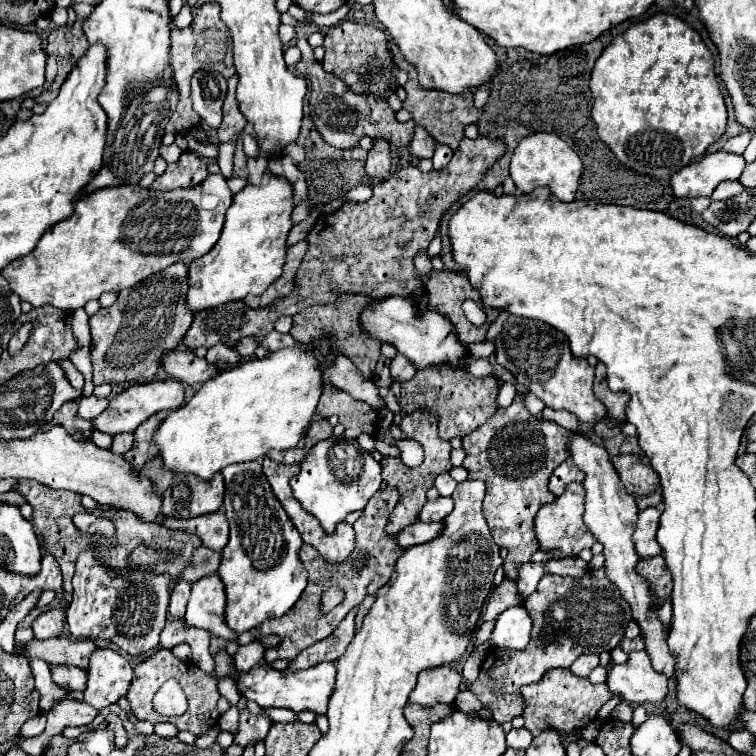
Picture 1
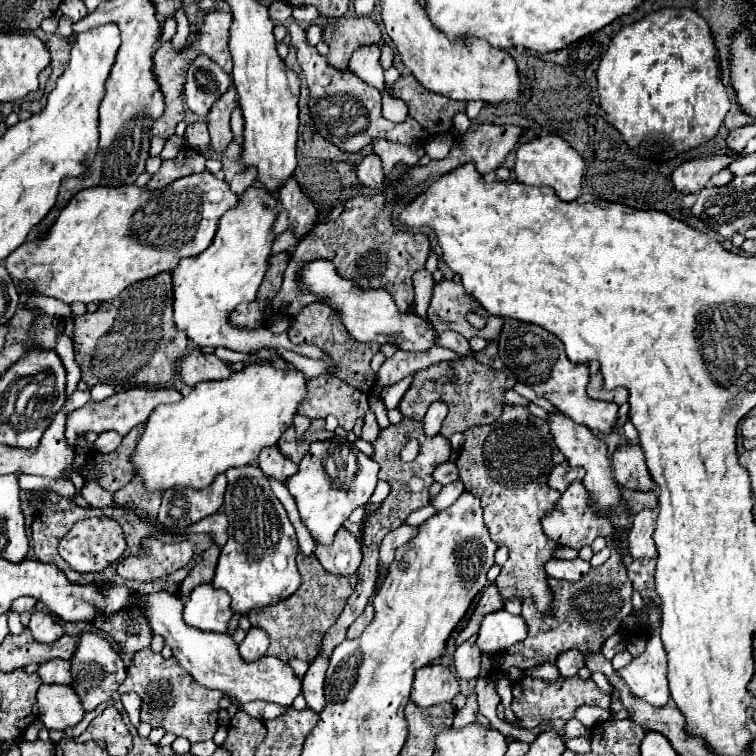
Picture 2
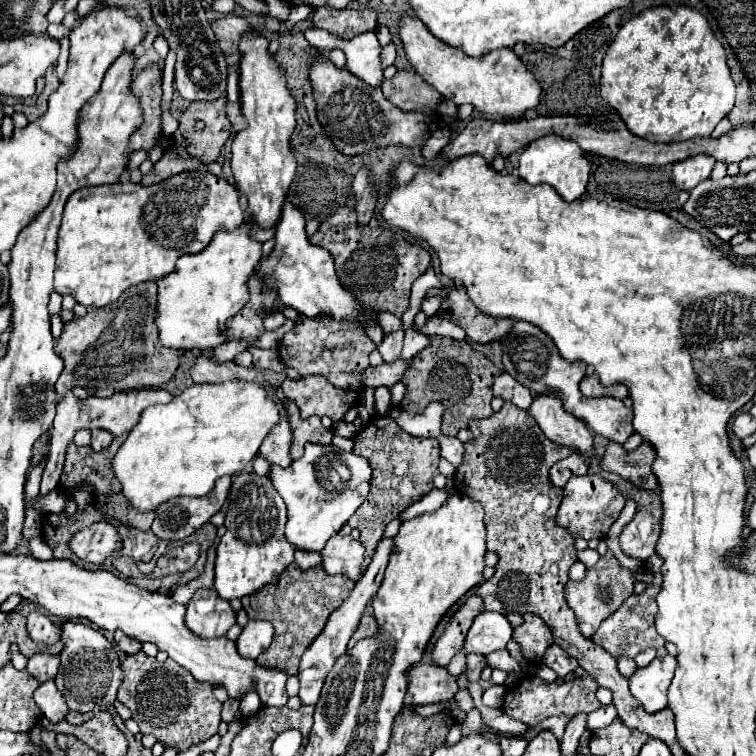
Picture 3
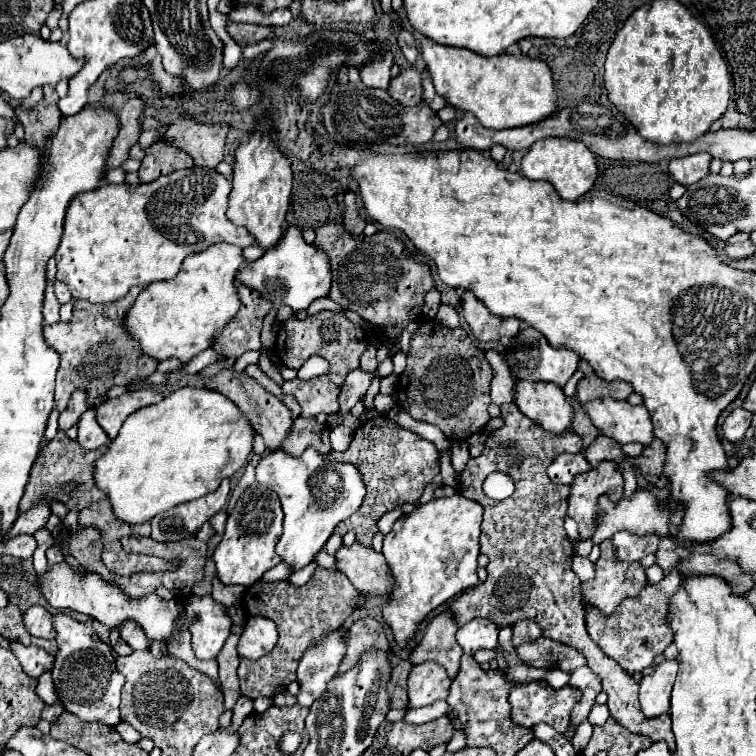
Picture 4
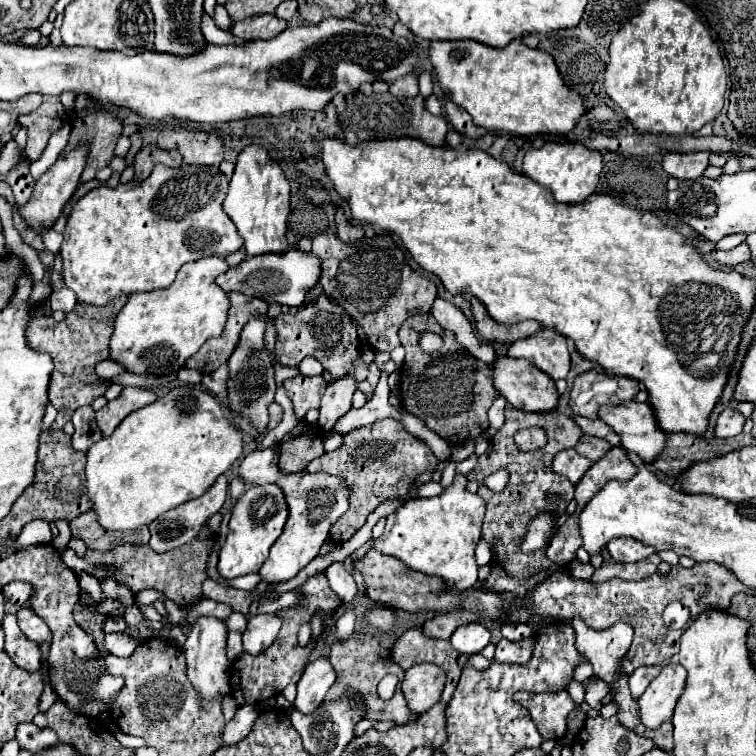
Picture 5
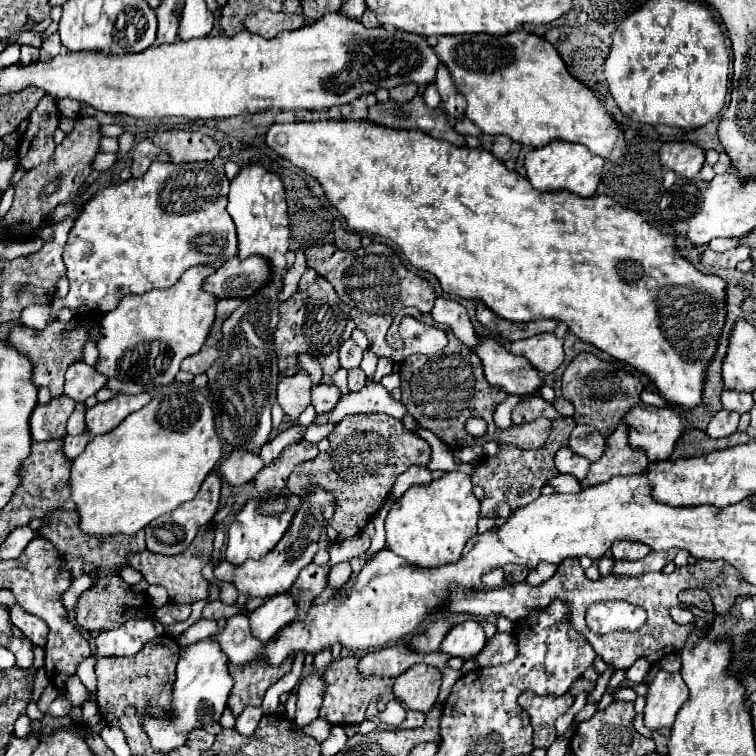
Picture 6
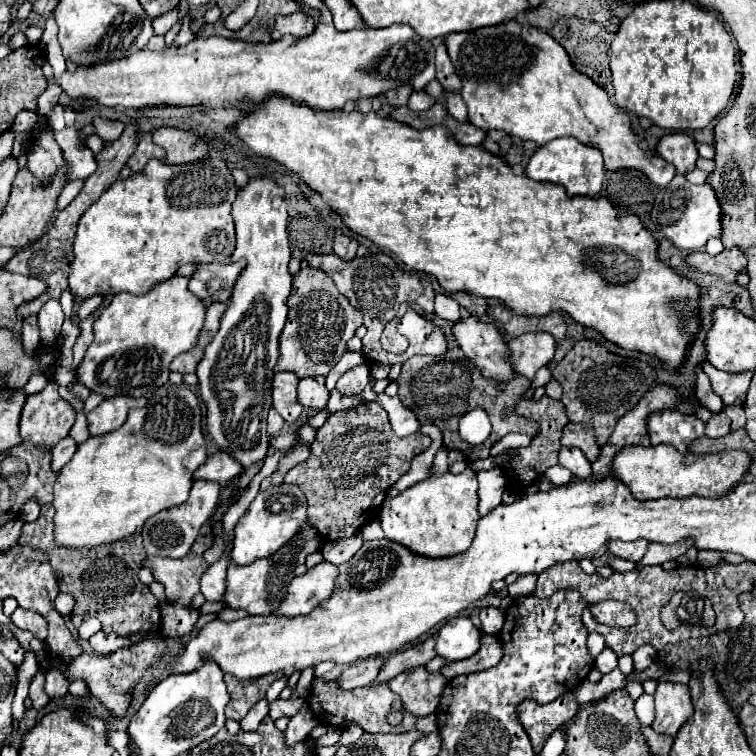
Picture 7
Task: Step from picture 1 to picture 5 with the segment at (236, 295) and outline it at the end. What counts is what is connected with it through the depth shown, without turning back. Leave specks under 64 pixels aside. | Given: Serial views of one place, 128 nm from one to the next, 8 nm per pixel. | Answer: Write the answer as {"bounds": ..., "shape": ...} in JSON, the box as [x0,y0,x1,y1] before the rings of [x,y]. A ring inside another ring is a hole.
{"bounds":[110,256,228,376],"shape":[[[208,256],[204,260],[184,264],[170,288],[132,294],[114,320],[114,334],[110,338],[110,360],[120,364],[130,374],[168,376],[170,372],[178,372],[184,366],[184,360],[194,356],[208,338],[220,336],[226,324],[228,296],[214,284],[214,278],[226,270],[228,264],[224,262],[222,256]]]}

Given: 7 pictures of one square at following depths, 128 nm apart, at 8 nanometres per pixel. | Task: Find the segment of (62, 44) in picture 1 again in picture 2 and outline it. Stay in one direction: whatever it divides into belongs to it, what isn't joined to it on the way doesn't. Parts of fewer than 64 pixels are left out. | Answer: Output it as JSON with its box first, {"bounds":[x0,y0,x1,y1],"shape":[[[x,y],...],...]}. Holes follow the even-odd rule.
{"bounds":[44,34,74,96],"shape":[[[52,34],[46,42],[50,54],[52,54],[52,76],[50,80],[46,82],[46,88],[44,88],[44,96],[54,88],[58,76],[64,72],[64,68],[68,66],[68,58],[70,58],[70,46],[72,46],[72,40],[74,36],[70,36],[68,40],[64,40],[60,34]]]}

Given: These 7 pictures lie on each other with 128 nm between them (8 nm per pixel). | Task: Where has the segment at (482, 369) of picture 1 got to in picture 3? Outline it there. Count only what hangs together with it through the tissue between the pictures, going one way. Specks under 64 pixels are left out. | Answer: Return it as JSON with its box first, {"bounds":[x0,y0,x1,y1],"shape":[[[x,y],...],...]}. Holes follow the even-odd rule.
{"bounds":[360,358,410,388],"shape":[[[398,358],[392,364],[380,364],[376,368],[370,366],[360,374],[360,382],[362,382],[362,386],[374,386],[374,388],[394,386],[402,378],[402,374],[408,366],[410,366],[410,362],[404,362],[402,358]]]}

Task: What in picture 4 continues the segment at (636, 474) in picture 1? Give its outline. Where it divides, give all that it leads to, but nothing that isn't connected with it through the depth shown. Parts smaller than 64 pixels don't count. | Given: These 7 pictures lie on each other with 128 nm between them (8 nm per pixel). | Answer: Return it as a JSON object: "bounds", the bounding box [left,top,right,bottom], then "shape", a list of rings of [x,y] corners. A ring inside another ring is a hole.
{"bounds":[584,434,668,488],"shape":[[[600,434],[586,450],[584,450],[584,456],[588,458],[588,462],[592,466],[596,466],[598,462],[602,460],[614,460],[614,462],[620,462],[624,458],[622,454],[622,448],[620,444],[616,444],[616,440]],[[656,438],[654,444],[644,448],[640,458],[634,460],[634,466],[640,468],[640,472],[648,482],[652,482],[658,488],[664,488],[668,486],[668,478],[664,478],[664,462],[666,462],[666,444],[662,444],[662,440]]]}

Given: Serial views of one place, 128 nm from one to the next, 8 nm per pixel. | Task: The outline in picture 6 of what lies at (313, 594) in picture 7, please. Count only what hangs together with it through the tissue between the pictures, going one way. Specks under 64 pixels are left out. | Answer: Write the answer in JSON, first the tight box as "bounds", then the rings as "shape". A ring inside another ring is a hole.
{"bounds":[248,562,352,640],"shape":[[[348,562],[334,564],[334,566],[330,568],[330,572],[328,572],[328,588],[332,588],[332,590],[342,588],[342,586],[348,582],[350,574],[352,574],[352,568],[350,568]],[[290,592],[272,596],[262,606],[248,614],[252,634],[260,640],[272,638],[284,624],[298,618],[298,596]]]}

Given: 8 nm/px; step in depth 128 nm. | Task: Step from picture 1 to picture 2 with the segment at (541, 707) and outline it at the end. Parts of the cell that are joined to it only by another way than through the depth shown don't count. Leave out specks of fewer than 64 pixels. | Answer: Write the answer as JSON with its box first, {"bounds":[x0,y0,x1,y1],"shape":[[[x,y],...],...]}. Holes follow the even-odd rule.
{"bounds":[510,676,610,730],"shape":[[[524,676],[522,680],[512,684],[512,704],[510,704],[510,708],[518,716],[518,720],[524,724],[524,728],[528,728],[528,730],[540,726],[546,720],[554,720],[554,718],[570,720],[574,716],[574,710],[578,706],[582,706],[582,704],[600,706],[600,708],[610,710],[610,696],[602,694],[592,678],[590,680],[582,680],[578,676],[560,678],[558,682],[546,682],[542,678]]]}

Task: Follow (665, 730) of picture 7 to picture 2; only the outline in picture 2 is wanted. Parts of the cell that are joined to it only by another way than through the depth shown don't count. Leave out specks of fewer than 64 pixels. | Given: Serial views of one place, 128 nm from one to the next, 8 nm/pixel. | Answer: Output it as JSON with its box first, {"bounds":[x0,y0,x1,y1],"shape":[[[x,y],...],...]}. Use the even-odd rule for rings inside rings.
{"bounds":[618,630,670,708],"shape":[[[656,630],[656,636],[652,636],[652,640],[648,640],[646,650],[638,658],[634,658],[628,666],[620,668],[618,676],[628,684],[630,692],[634,696],[646,700],[648,704],[652,704],[656,708],[668,704],[668,700],[670,700],[670,694],[668,694],[668,664],[666,664],[666,650],[662,646],[658,630]]]}

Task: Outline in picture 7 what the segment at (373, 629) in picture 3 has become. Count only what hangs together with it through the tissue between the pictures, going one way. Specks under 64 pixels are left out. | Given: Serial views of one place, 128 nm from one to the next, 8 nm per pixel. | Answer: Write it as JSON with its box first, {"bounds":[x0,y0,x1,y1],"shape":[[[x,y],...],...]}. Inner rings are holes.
{"bounds":[308,678,436,734],"shape":[[[322,678],[314,680],[312,684],[312,694],[308,696],[308,704],[312,708],[312,712],[316,714],[316,718],[322,724],[332,724],[338,728],[350,728],[350,726],[360,726],[366,732],[410,732],[410,730],[420,730],[424,734],[434,732],[436,726],[436,714],[424,716],[424,718],[416,718],[412,714],[406,714],[400,706],[398,706],[398,696],[394,692],[390,692],[390,688],[386,684],[380,684],[378,688],[354,688],[354,690],[340,690],[338,684],[334,684],[334,680],[324,682]],[[392,712],[404,712],[404,718],[400,724],[390,724],[388,716]]]}

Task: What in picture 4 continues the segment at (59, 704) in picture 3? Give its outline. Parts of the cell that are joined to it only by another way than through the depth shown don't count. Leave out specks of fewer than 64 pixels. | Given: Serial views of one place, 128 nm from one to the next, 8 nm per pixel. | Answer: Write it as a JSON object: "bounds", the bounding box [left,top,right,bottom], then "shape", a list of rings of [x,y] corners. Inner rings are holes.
{"bounds":[36,672,58,704],"shape":[[[44,672],[44,676],[38,678],[36,694],[38,694],[46,704],[54,704],[54,702],[58,700],[58,698],[56,698],[56,692],[54,692],[54,684],[52,684],[50,672]]]}

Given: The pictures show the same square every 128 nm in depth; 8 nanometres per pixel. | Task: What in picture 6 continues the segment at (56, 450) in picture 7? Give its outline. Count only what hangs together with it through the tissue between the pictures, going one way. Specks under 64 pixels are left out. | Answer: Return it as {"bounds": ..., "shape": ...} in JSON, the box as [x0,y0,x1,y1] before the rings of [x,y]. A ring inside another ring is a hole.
{"bounds":[62,432,88,460],"shape":[[[84,432],[80,436],[66,436],[64,438],[64,448],[62,448],[64,456],[68,460],[74,460],[86,448],[86,444],[88,444],[88,432]]]}

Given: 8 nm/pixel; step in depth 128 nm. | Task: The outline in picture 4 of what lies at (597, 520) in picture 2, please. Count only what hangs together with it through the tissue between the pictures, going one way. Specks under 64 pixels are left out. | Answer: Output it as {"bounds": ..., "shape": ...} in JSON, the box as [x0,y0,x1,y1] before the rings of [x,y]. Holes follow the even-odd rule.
{"bounds":[568,460,624,540],"shape":[[[612,460],[600,462],[586,474],[578,474],[572,482],[572,492],[568,496],[568,516],[578,522],[580,540],[592,536],[592,516],[596,516],[596,500],[600,494],[608,492],[612,500],[622,494],[624,478],[618,464]]]}

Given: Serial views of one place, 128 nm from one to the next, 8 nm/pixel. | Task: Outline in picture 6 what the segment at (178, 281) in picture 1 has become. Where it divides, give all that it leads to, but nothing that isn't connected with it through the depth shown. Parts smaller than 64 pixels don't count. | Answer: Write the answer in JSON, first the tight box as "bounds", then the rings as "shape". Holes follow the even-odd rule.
{"bounds":[6,314,88,396],"shape":[[[84,314],[74,316],[72,322],[64,324],[60,320],[48,324],[44,330],[32,330],[26,326],[14,326],[8,336],[6,336],[6,344],[10,344],[14,350],[26,354],[32,360],[32,384],[34,386],[46,386],[54,396],[62,394],[64,388],[64,372],[66,368],[80,360],[80,352],[82,346],[86,342],[86,334],[88,334],[88,318]]]}

